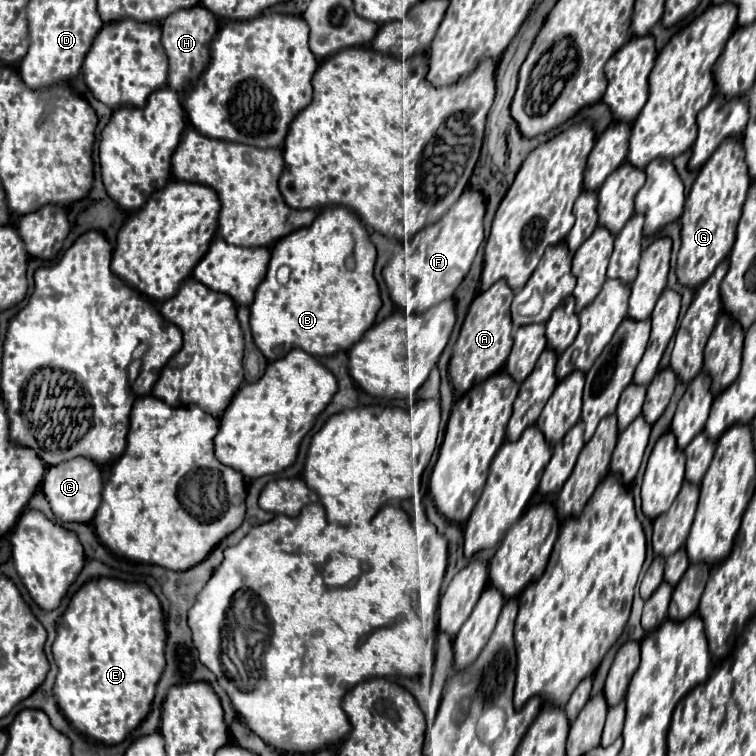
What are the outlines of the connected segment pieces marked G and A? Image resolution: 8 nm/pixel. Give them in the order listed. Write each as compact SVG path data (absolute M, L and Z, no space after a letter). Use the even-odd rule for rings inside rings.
M724 141L716 153L700 167L698 177L686 197L682 223L682 247L678 253L678 281L686 287L702 285L720 261L730 253L736 239L736 225L746 201L746 191L752 179L744 161L744 147L740 141Z
M496 281L490 289L478 293L470 303L468 315L462 323L460 337L454 345L454 353L448 365L448 373L452 379L452 387L456 397L464 395L472 385L484 381L486 377L500 371L512 349L512 321L510 321L510 303L512 289L508 289L506 281Z

